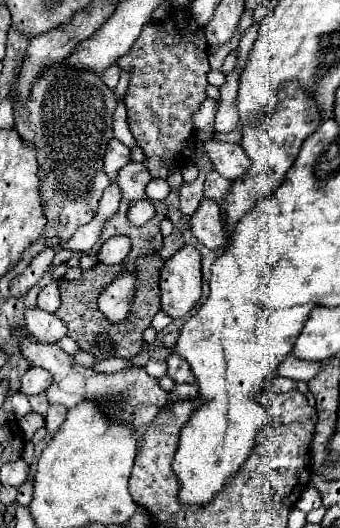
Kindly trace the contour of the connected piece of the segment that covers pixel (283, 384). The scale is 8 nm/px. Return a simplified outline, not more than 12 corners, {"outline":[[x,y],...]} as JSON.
{"outline":[[276,377],[268,389],[276,393],[294,389],[296,381],[286,377]]}

